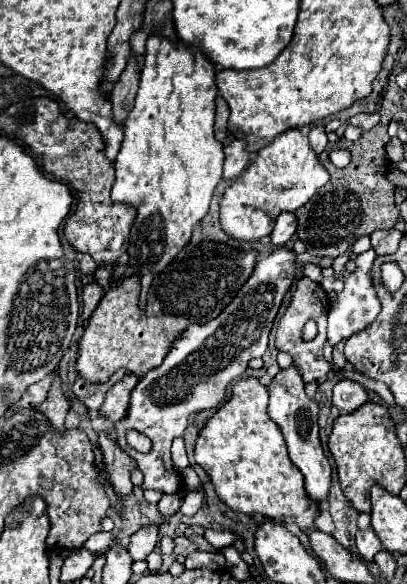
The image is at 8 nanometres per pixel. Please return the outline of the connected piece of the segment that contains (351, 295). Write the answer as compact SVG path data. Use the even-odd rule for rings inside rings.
M369 249L361 255L355 257L357 263L357 271L351 273L345 279L345 287L341 293L337 293L337 305L329 309L329 325L327 325L327 339L331 345L337 345L339 341L345 341L347 337L351 337L353 333L361 331L363 327L367 327L369 323L373 323L373 319L379 315L381 311L381 303L375 295L375 289L371 285L371 263L375 261L375 251Z

